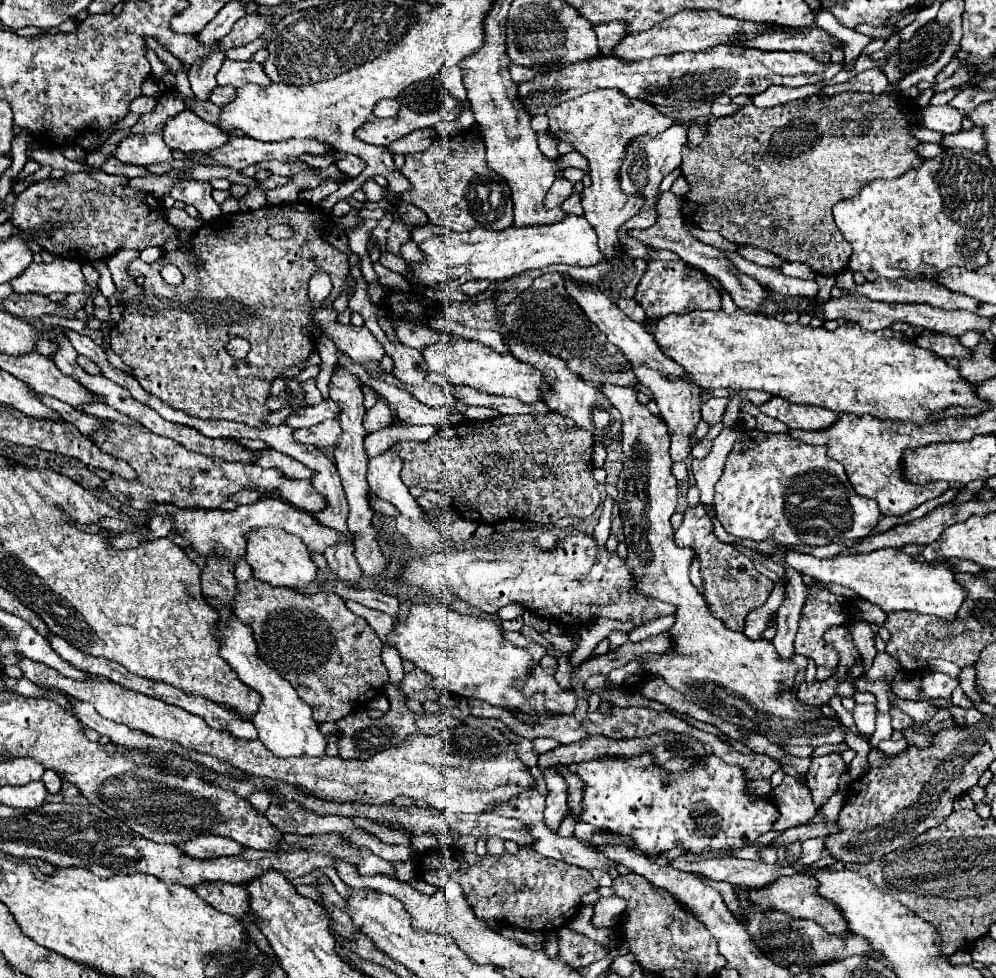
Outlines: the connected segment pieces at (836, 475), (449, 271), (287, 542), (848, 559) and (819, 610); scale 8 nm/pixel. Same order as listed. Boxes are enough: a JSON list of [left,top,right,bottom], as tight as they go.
[[715,429,881,547],[409,215,607,289],[247,527,317,593],[785,547,967,619],[795,589,855,679]]

